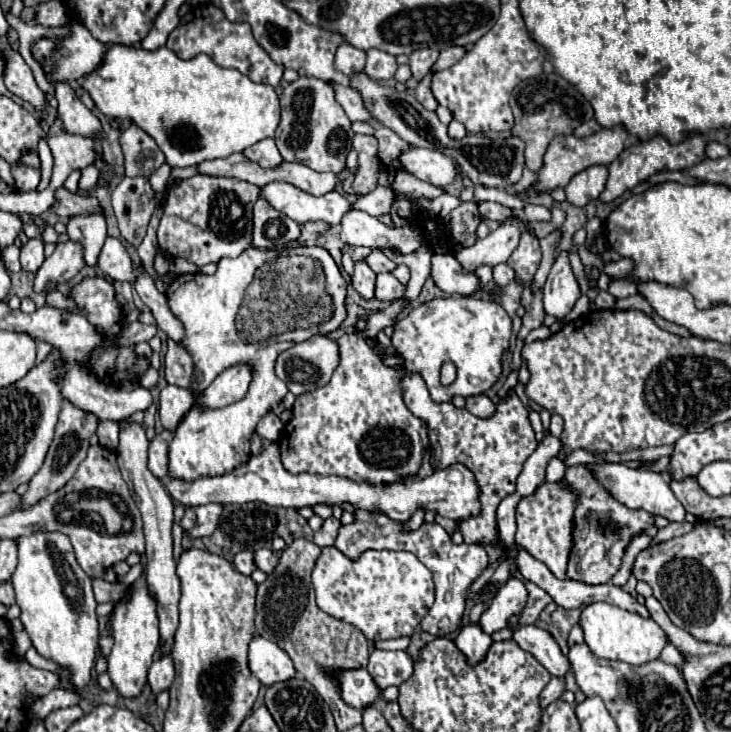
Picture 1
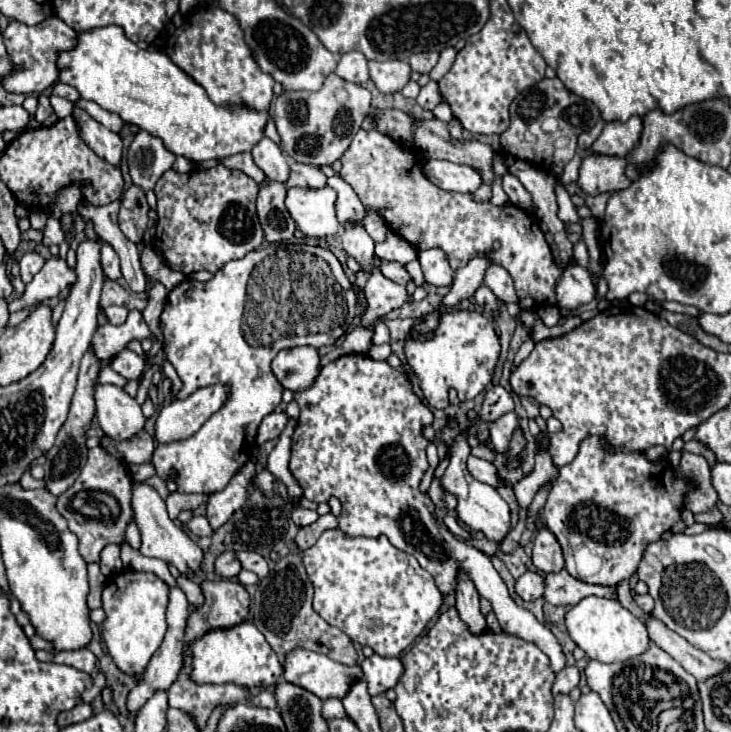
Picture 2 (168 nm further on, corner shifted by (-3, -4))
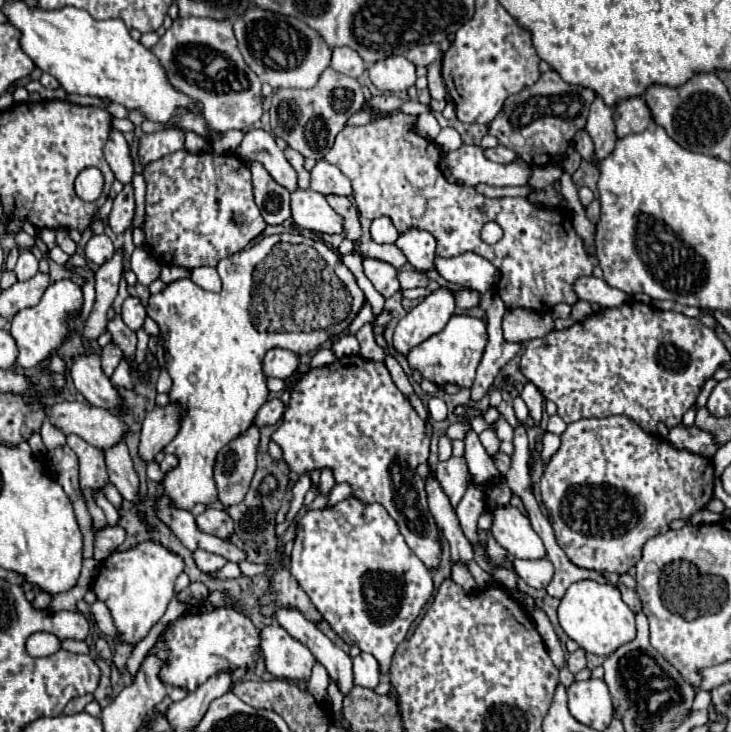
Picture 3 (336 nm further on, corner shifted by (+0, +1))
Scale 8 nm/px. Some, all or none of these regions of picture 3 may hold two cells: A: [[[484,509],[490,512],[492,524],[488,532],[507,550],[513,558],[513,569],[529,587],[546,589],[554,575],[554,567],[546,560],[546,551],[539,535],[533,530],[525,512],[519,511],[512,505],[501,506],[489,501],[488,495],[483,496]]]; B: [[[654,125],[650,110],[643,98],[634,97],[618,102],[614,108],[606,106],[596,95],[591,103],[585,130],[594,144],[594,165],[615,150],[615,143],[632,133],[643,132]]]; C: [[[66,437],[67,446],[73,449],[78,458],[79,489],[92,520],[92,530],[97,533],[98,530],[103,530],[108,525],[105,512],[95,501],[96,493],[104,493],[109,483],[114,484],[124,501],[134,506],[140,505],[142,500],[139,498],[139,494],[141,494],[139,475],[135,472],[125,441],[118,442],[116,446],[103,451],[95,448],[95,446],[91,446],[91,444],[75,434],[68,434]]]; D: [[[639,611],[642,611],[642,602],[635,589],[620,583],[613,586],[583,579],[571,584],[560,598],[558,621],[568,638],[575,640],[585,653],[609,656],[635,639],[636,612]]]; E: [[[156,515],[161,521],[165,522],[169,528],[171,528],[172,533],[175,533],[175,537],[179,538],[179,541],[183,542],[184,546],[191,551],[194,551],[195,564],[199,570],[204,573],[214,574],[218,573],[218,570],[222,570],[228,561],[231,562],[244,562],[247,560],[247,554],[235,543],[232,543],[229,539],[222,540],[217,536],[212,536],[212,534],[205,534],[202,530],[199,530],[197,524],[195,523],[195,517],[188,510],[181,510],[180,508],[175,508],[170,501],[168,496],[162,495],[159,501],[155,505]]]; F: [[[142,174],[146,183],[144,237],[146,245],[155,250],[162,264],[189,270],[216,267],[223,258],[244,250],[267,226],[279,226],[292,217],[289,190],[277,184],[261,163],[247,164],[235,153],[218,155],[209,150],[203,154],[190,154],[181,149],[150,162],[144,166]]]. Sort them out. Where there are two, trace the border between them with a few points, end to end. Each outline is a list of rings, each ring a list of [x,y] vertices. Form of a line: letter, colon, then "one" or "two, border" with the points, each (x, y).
A: two, border (545, 558), (530, 558), (515, 559)
B: two, border (614, 108), (612, 118), (614, 133), (618, 138)
C: two, border (104, 450), (104, 462), (110, 482)
D: two, border (615, 587), (619, 590), (621, 599), (635, 613)
E: two, border (193, 550), (202, 548), (213, 553), (219, 553), (227, 561)
F: two, border (249, 164), (254, 204), (268, 225)

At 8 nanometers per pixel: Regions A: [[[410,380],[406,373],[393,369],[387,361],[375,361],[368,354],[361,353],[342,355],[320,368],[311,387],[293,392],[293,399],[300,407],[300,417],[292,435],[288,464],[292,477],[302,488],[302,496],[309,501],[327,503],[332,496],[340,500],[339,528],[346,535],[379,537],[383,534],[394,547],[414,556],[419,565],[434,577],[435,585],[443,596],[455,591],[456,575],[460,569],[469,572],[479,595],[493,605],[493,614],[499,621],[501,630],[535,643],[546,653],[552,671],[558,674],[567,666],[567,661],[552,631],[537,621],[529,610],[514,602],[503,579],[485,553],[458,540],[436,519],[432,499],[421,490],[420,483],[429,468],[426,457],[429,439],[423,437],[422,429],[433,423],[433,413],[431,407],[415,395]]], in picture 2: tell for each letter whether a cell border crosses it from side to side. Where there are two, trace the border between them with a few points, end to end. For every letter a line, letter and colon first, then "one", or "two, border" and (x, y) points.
A: one

